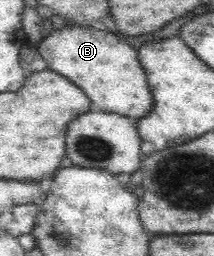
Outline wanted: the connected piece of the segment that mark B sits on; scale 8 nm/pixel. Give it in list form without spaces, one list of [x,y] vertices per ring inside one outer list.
[[[66,25],[63,28],[52,27],[50,33],[41,36],[36,47],[47,69],[68,78],[86,94],[91,102],[91,109],[105,113],[116,113],[133,120],[145,117],[153,107],[154,101],[147,82],[146,72],[138,62],[136,50],[128,46],[124,40],[119,40],[118,34],[94,27],[81,25]]]

